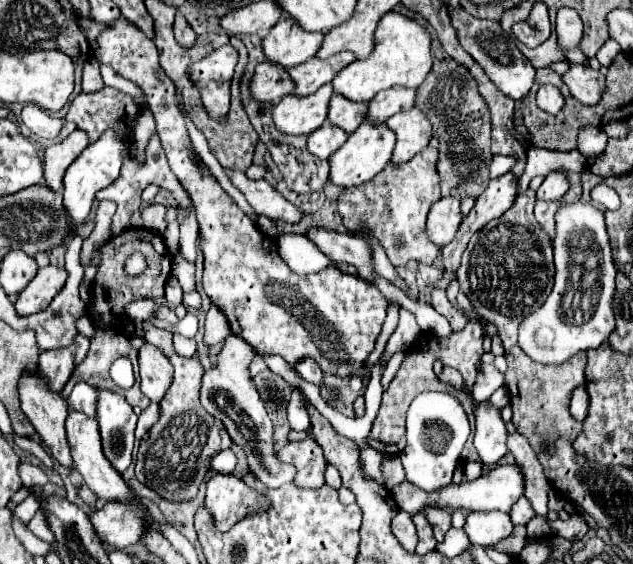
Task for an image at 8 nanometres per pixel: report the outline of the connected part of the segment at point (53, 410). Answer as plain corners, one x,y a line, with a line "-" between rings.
34,370
34,376
26,376
26,380
22,380
22,388
18,388
18,392
20,392
22,412
28,416
28,420
40,434
40,438
42,438
44,446
48,448
48,452
52,454
52,458
58,460
62,466
72,468
72,456
70,456
70,448
66,442
66,430
64,430
64,420
68,416
66,400
62,400
62,396
58,392
50,392
46,388
46,384
42,384
42,376
38,376
38,370

